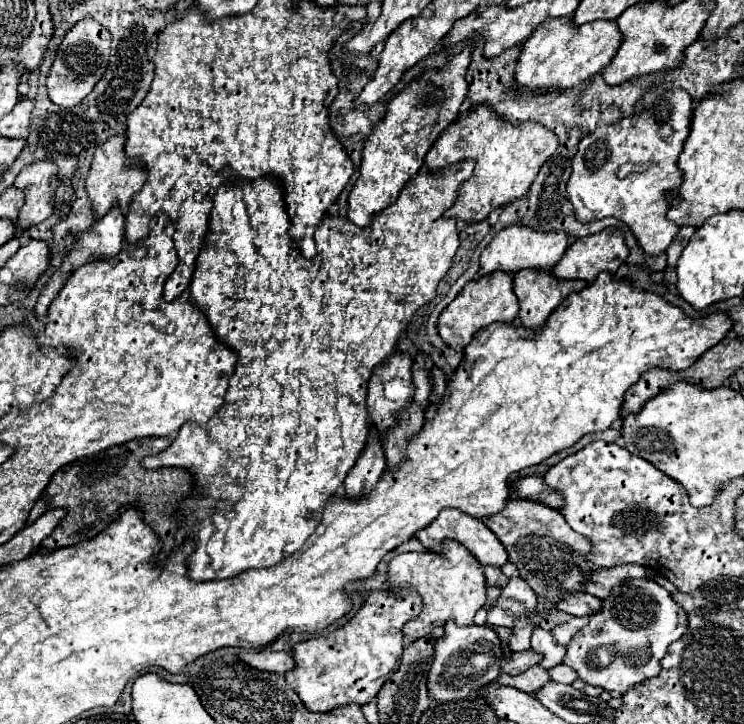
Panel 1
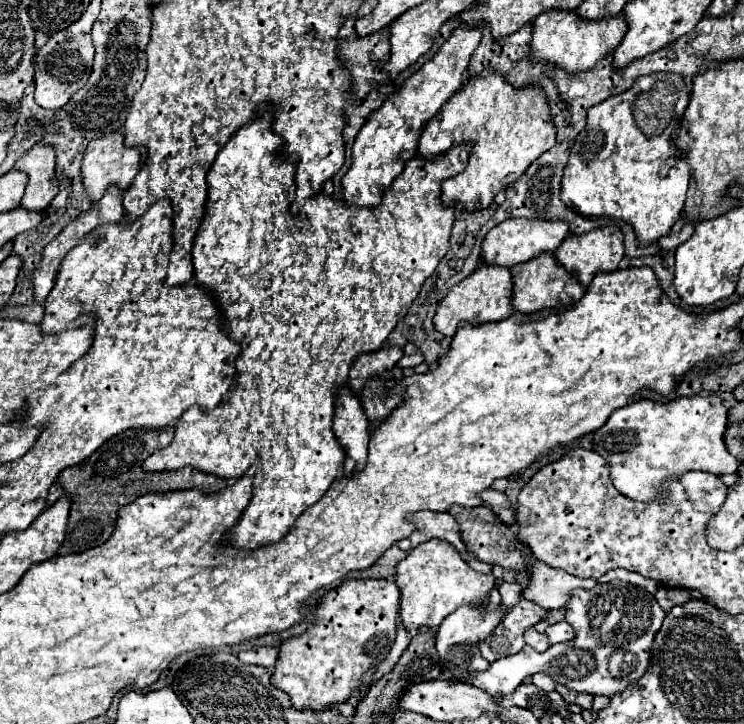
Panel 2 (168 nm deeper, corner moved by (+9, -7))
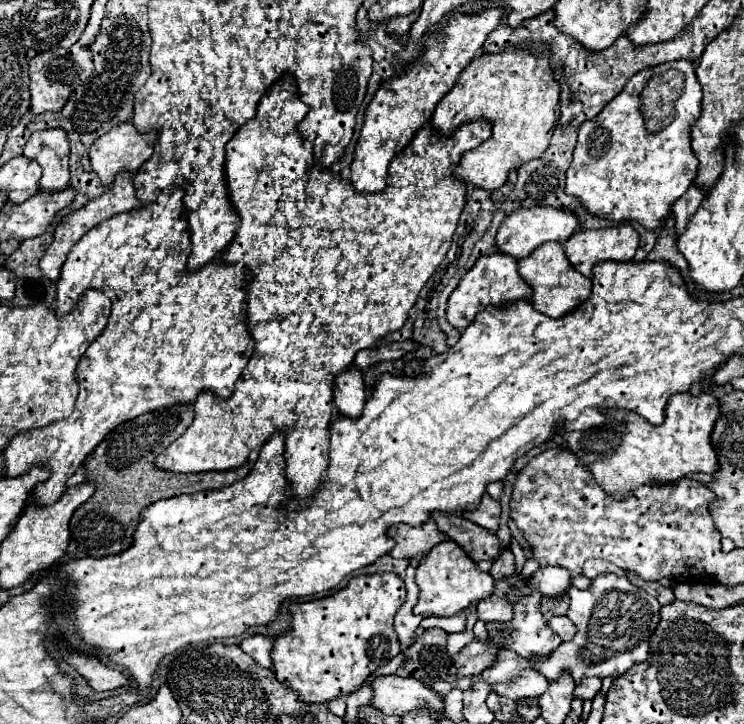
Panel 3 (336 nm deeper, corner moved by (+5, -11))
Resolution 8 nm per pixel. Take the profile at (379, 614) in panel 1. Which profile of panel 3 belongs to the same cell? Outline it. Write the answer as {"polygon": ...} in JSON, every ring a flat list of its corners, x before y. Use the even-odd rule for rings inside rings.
{"polygon":[[378,573,366,577,352,577,348,581,348,587,340,589,334,595,290,605,292,613,290,631,278,637,272,649,272,661,274,661,272,665,276,679,288,685,290,689,298,691,304,703,326,703,338,697,346,697,352,691,360,689,366,677,376,667,384,665,384,661,388,663,394,655,400,653,400,643,396,639,392,621,404,599,406,599,406,587,398,575]]}

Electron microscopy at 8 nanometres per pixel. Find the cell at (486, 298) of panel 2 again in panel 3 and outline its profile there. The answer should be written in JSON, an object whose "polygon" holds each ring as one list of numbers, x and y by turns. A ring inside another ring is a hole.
{"polygon":[[502,253,484,255,476,261,476,265,462,277,458,287,452,291,452,295,448,299,446,319,454,329,464,331,474,321,476,313,480,313,488,305,494,305,494,307,504,305,506,307,508,303,514,303,514,301,520,301,520,299,530,299,530,295,532,295,530,287,518,275,516,259,512,259,508,255,502,255]]}

